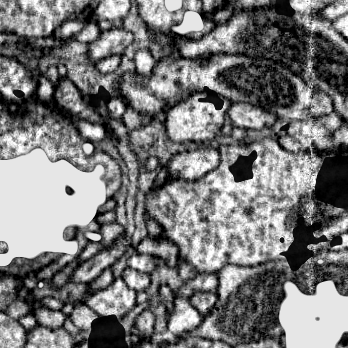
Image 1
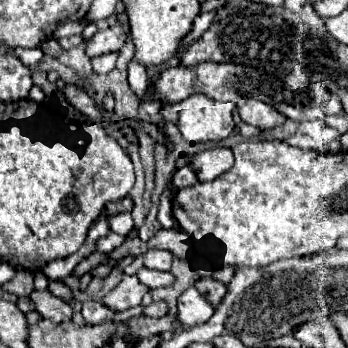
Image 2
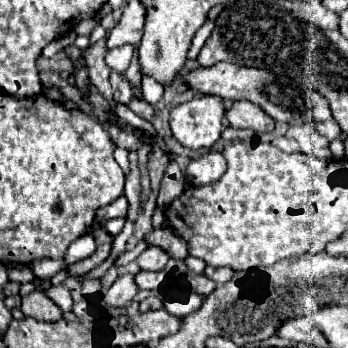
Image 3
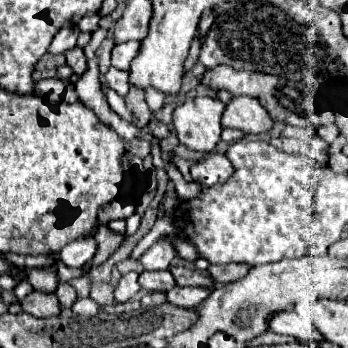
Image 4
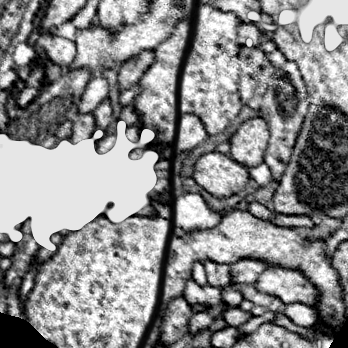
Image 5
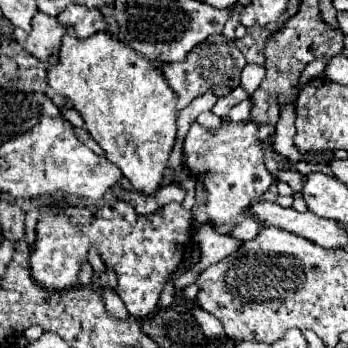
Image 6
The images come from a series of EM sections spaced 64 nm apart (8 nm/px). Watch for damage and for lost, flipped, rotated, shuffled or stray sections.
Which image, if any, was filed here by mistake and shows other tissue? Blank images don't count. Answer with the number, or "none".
6

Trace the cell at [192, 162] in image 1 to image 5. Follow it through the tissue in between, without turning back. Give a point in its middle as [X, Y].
[187, 131]

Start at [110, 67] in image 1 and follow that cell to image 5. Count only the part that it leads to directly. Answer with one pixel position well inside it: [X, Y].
[247, 270]

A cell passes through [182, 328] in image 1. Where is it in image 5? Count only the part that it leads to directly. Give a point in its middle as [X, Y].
[92, 94]

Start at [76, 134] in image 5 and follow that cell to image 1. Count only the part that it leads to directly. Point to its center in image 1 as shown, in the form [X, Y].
[139, 282]

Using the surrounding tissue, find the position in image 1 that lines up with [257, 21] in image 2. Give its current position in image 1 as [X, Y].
[268, 19]

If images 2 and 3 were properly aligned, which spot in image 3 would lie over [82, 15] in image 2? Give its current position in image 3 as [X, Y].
[93, 13]

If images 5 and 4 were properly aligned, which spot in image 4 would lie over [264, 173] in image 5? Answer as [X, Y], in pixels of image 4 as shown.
[225, 87]

